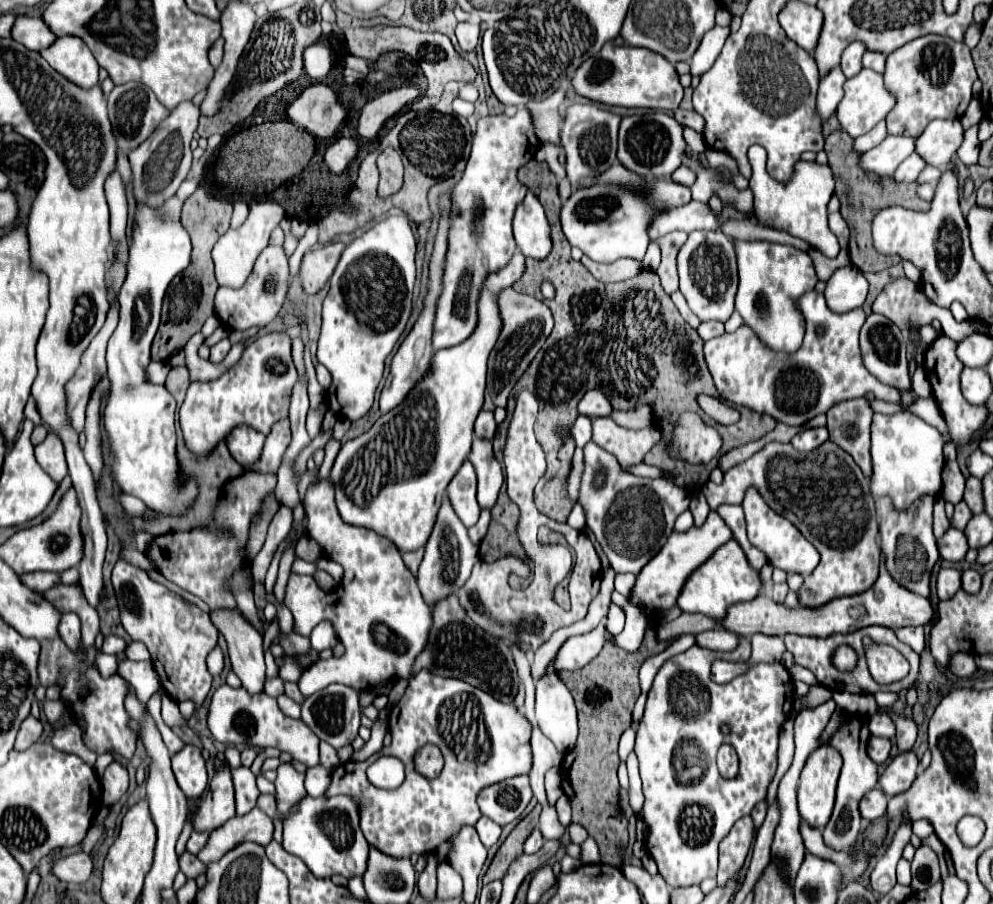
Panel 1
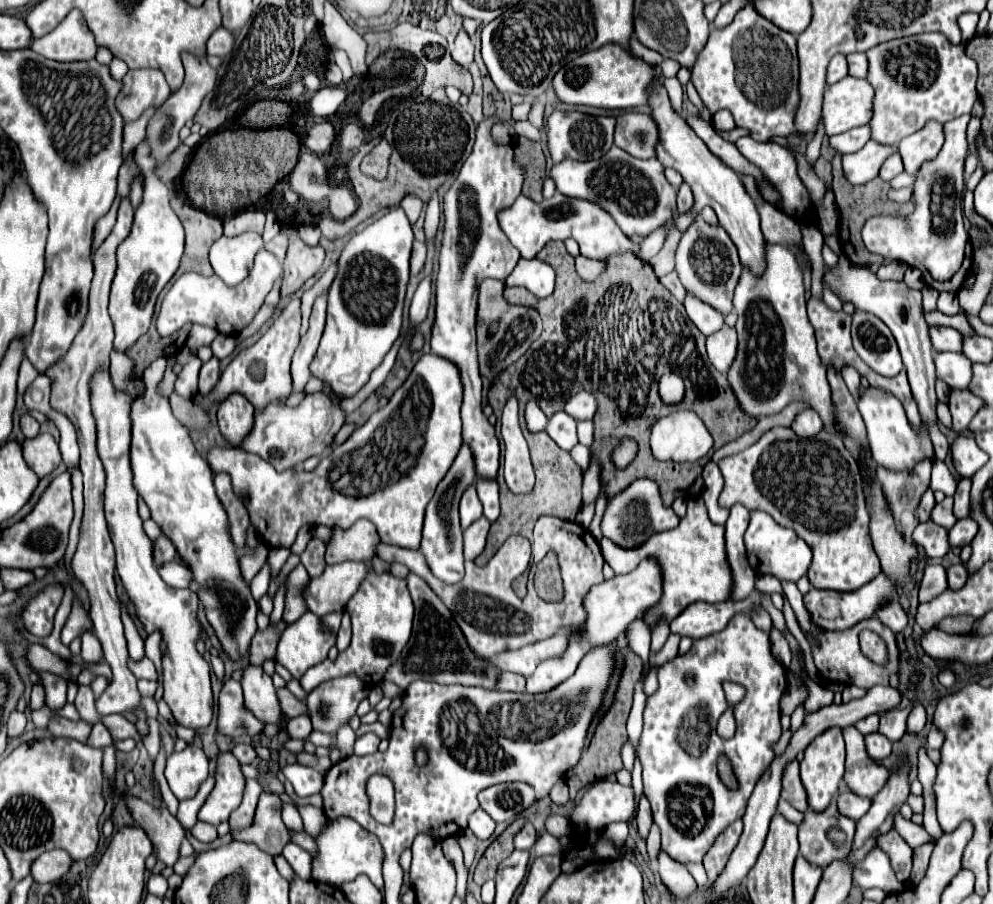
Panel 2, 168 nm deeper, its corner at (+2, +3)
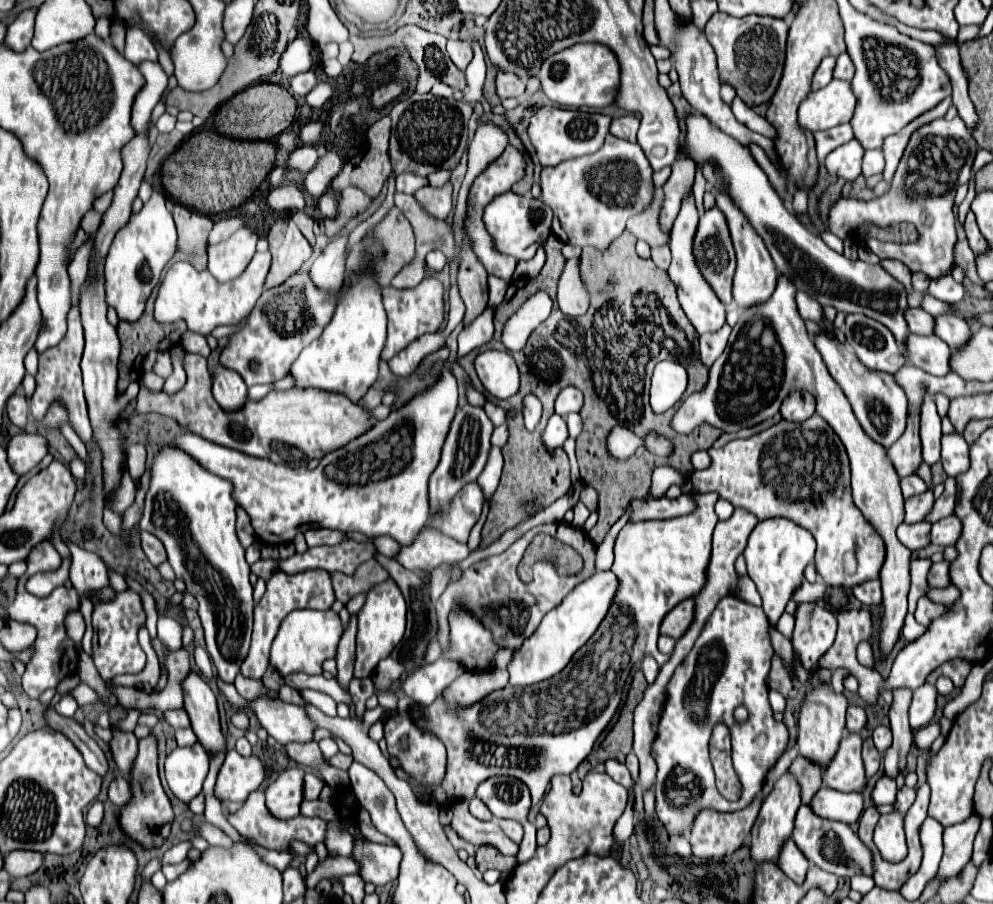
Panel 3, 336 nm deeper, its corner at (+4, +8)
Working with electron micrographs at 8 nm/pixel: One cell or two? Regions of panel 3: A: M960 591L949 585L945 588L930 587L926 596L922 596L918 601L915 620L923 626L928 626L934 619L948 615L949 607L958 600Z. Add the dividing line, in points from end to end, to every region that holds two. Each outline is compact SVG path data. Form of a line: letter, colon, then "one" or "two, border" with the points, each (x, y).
A: two, border (925, 597), (935, 603), (948, 607)

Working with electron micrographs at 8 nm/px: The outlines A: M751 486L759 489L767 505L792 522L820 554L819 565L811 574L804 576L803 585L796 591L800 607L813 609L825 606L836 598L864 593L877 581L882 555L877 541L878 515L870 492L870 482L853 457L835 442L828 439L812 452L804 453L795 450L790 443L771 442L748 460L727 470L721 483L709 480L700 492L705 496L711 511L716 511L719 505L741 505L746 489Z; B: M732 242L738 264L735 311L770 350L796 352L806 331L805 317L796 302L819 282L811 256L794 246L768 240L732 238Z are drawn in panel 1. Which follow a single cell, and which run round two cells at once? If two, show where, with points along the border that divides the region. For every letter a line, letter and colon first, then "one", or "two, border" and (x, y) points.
A: one
B: one

